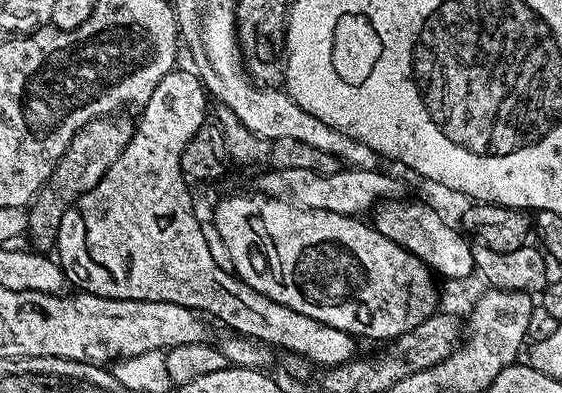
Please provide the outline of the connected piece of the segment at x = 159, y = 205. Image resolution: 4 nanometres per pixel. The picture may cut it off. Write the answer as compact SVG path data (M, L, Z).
M190 68L169 70L164 80L156 84L152 96L148 96L141 107L142 115L136 118L134 135L130 137L130 143L116 164L112 164L100 184L96 184L92 192L84 192L84 196L80 196L68 208L68 212L64 212L64 220L60 220L56 261L65 272L67 283L83 294L95 294L101 298L167 302L180 304L203 315L211 314L224 325L231 326L230 330L235 335L249 338L266 348L279 346L287 350L287 355L305 358L307 363L315 367L336 367L349 362L356 354L355 335L340 328L332 328L320 320L312 320L312 316L304 316L304 312L296 312L256 292L237 274L224 271L212 260L201 231L203 223L194 211L194 198L190 195L191 183L182 173L182 153L184 148L188 148L188 140L192 140L192 136L196 136L200 127L208 122L206 100L208 91L202 79Z

